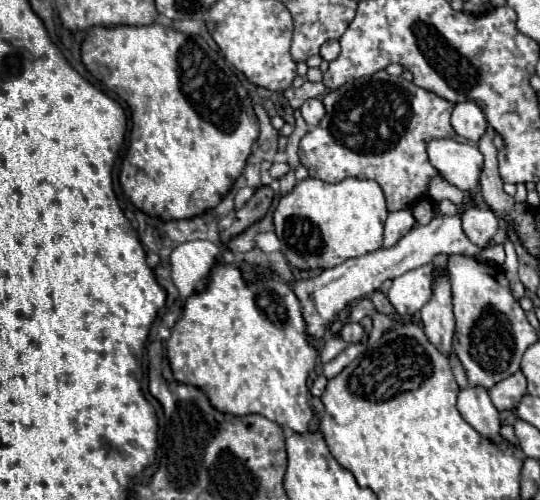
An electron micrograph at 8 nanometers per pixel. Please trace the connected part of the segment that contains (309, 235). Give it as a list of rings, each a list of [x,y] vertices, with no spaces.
[[[317,178],[301,180],[291,192],[281,196],[273,212],[281,252],[289,264],[299,270],[333,268],[349,258],[379,250],[383,246],[385,220],[387,208],[383,190],[375,180],[359,178],[345,178],[339,184],[327,184]]]

